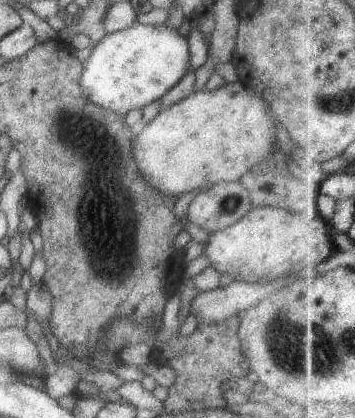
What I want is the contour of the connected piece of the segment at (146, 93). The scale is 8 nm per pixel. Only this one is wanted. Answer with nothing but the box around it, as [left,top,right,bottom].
[80,20,190,116]

